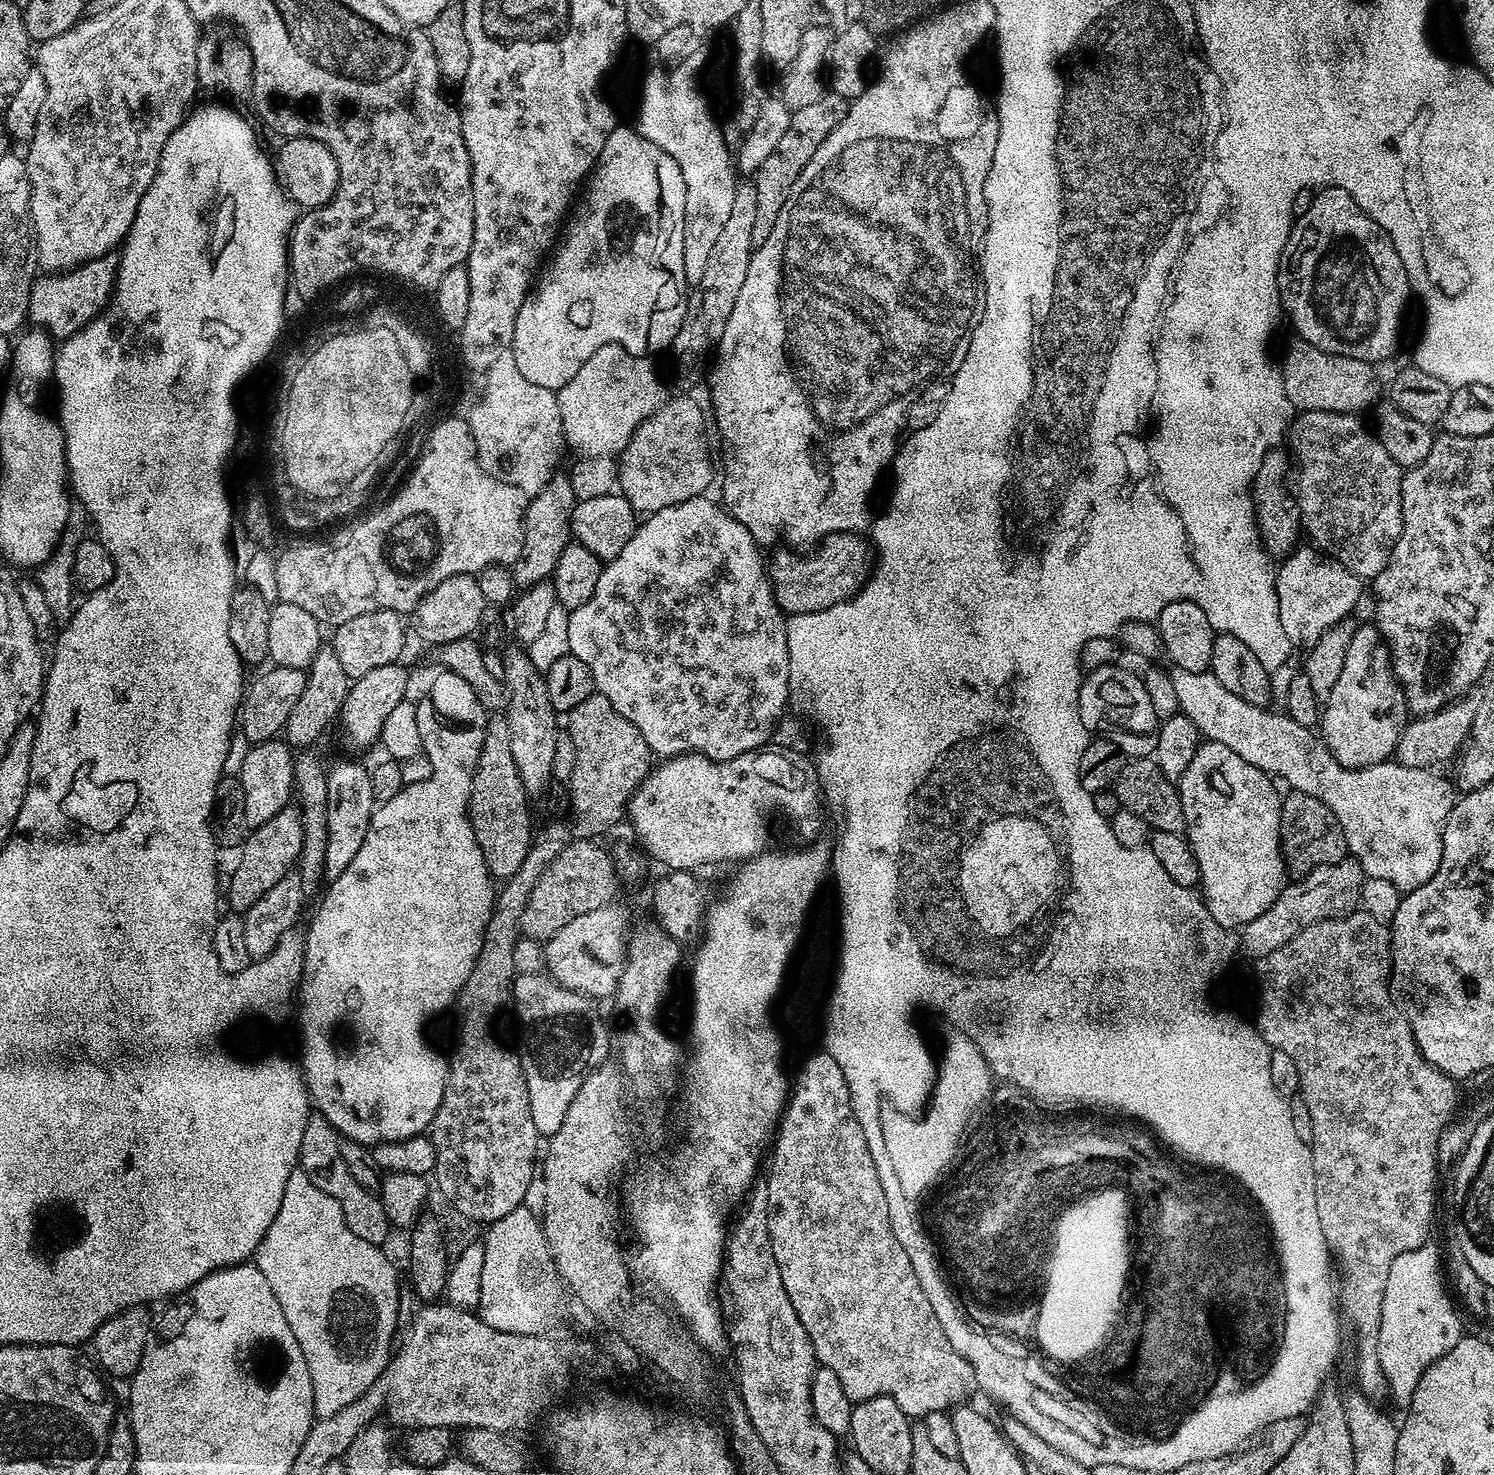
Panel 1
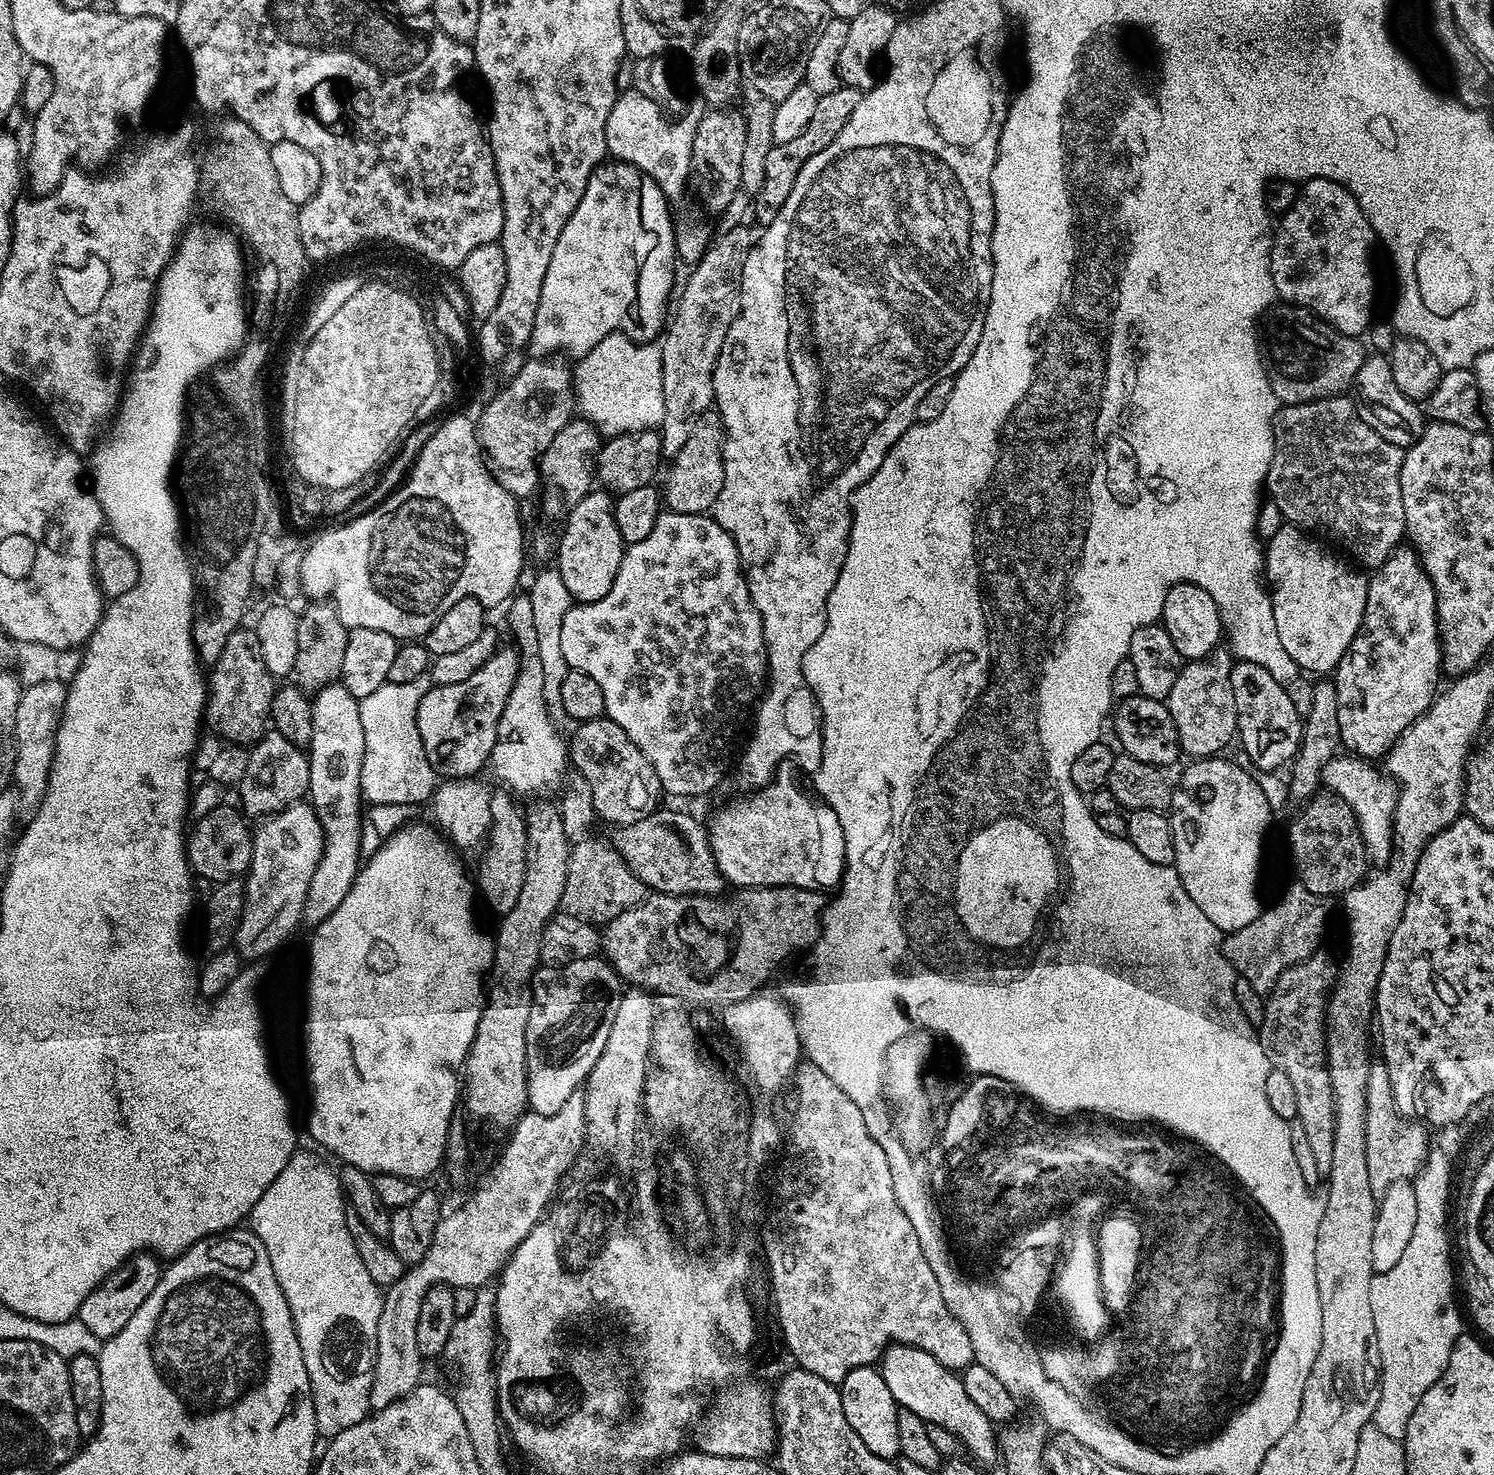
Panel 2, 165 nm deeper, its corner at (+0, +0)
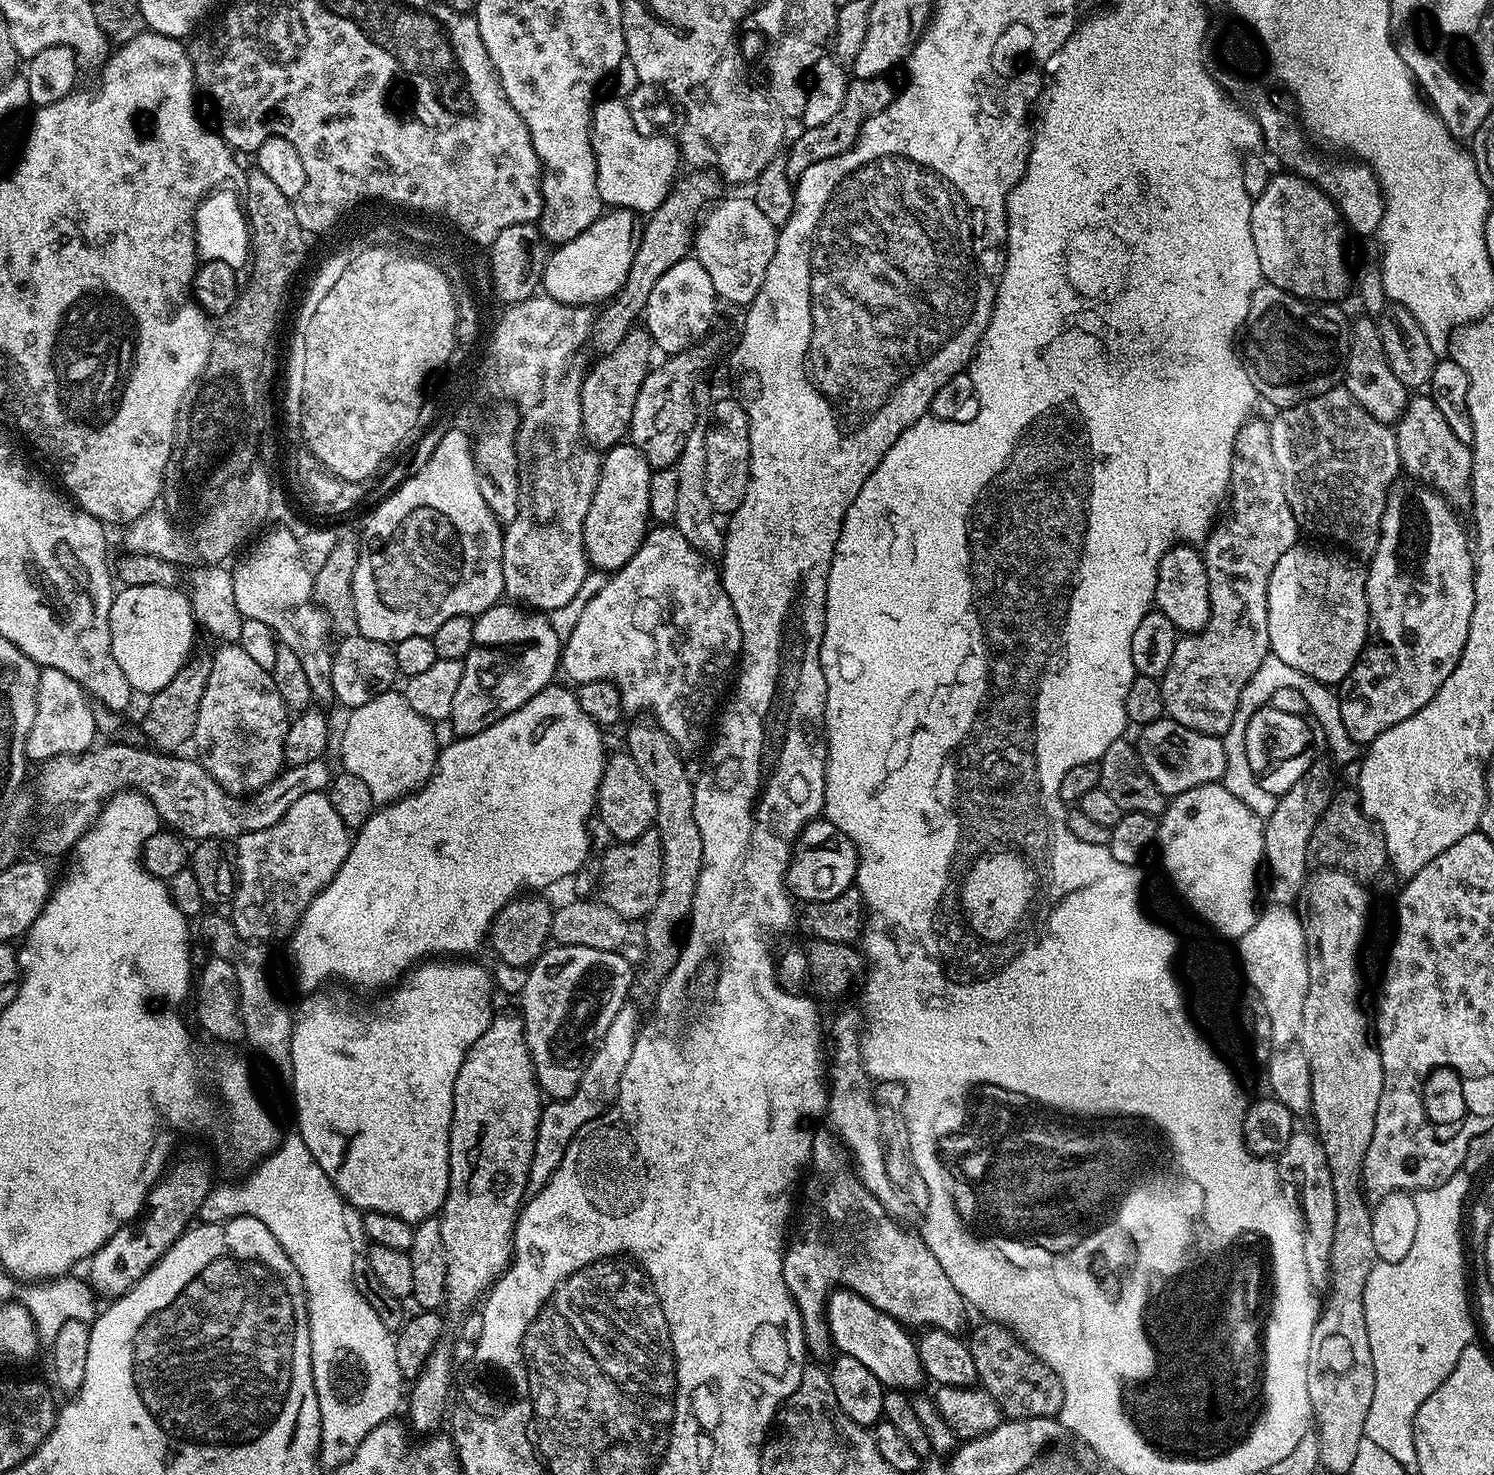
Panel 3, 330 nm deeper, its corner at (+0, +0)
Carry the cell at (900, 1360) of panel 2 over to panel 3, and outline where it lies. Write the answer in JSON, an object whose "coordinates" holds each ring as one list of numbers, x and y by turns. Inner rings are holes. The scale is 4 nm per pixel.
{"coordinates":[[837,1287,829,1292,828,1303,824,1310,824,1317,828,1319,828,1335,837,1353,858,1358,862,1366,868,1367,874,1378,878,1378,888,1390,916,1390,920,1383,925,1383,924,1367,918,1358,916,1340,908,1337,909,1329,890,1314,878,1310,866,1298,854,1294,849,1288]]}

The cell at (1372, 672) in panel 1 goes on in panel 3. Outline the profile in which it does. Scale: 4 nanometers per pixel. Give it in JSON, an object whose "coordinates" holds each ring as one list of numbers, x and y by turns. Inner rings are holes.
{"coordinates":[[1411,478,1397,479,1388,492,1386,510,1382,510,1382,526,1380,527,1378,546,1366,564,1368,638,1363,652,1360,653,1359,660,1349,670,1348,676,1338,685,1343,725,1346,726,1346,732,1350,738,1359,746,1371,744,1378,738,1378,734,1390,730,1390,726,1398,726,1398,722,1402,722,1418,710,1422,710,1422,706,1426,706,1430,702,1430,698,1434,698,1434,694,1438,694,1442,682,1446,682,1446,678,1450,678,1450,674,1454,674,1454,666,1466,646,1466,638,1470,634,1470,618,1474,614,1474,606,1476,605,1476,578,1474,575,1474,552,1470,547,1470,536,1469,533,1468,536,1464,533,1464,528,1460,525,1460,520,1456,515,1458,515,1457,509,1449,504,1440,493]]}

